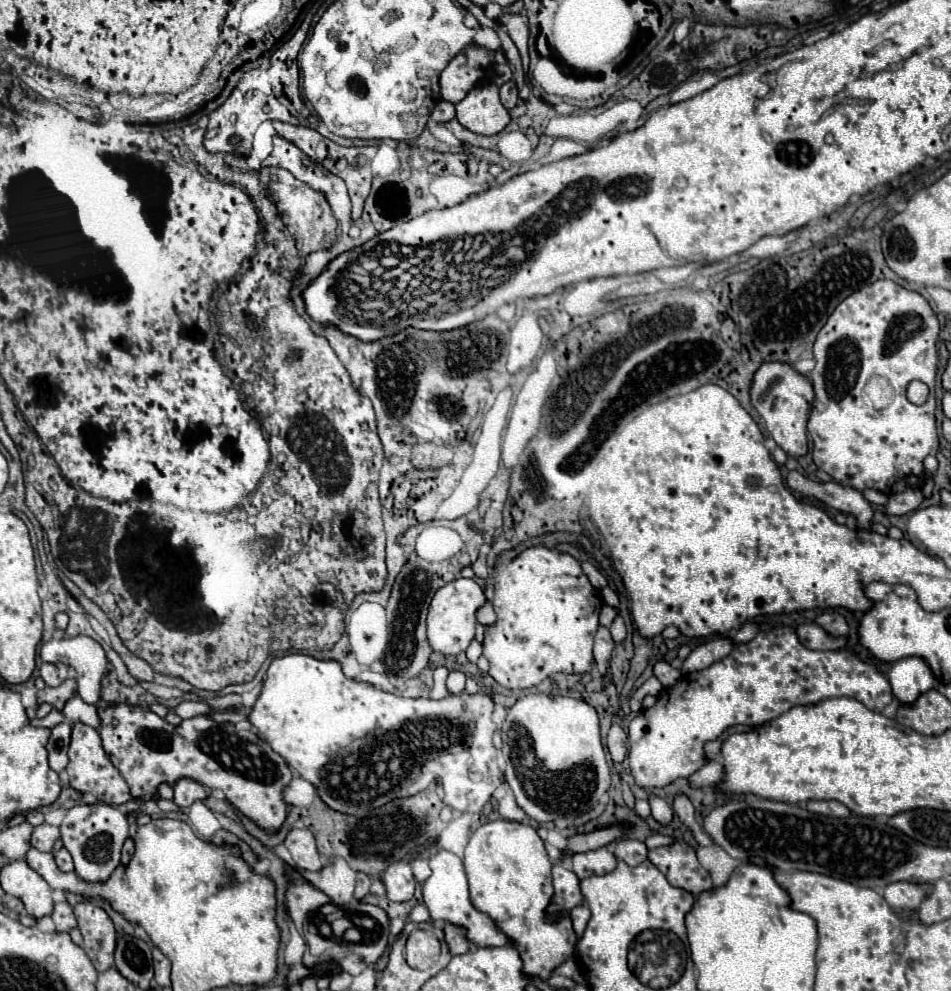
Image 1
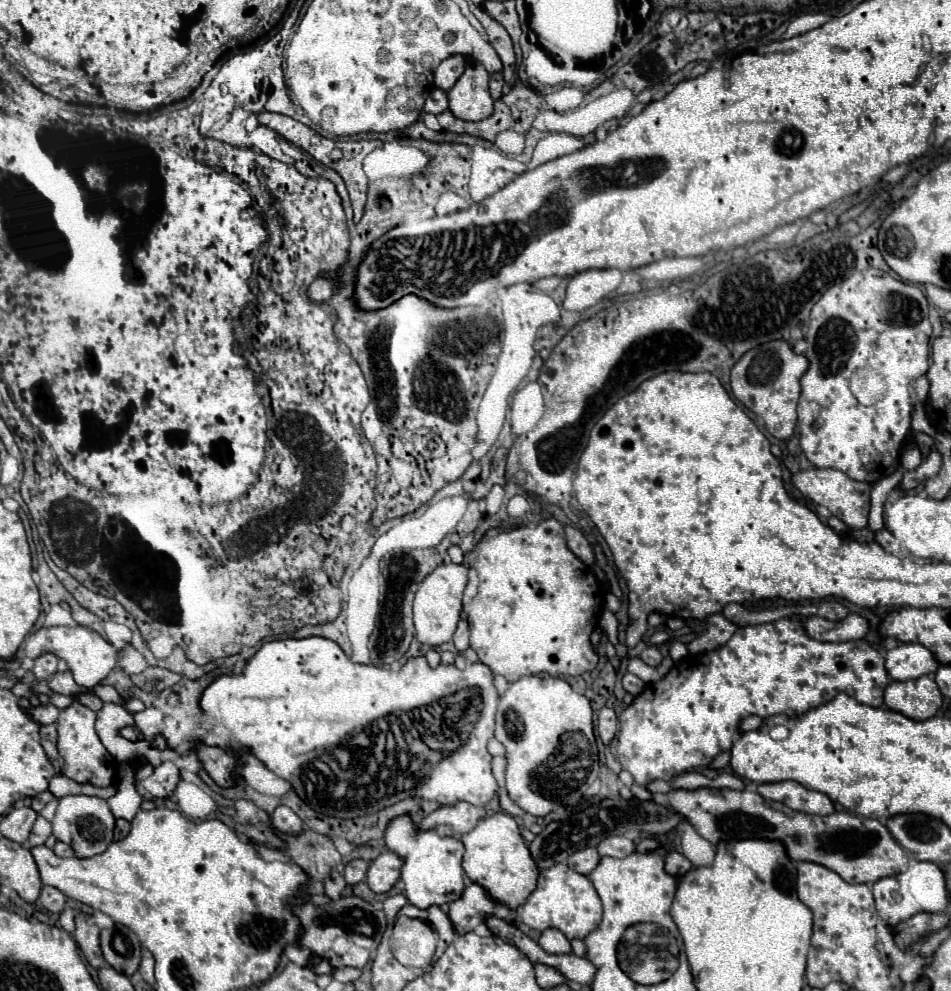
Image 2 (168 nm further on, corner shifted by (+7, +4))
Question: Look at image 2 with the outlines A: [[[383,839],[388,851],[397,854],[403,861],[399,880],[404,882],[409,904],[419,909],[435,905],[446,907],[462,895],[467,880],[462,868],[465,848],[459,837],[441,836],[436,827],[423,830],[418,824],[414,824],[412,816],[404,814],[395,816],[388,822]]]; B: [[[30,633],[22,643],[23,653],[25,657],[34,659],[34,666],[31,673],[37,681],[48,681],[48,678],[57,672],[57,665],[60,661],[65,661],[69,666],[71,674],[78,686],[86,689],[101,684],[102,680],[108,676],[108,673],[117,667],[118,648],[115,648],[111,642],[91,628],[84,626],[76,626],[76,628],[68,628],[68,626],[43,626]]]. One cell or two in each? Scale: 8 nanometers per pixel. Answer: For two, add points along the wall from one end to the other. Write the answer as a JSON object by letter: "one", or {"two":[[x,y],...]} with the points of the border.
{"A":"one","B":{"two":[[34,659],[44,652],[50,652],[60,660]]}}

